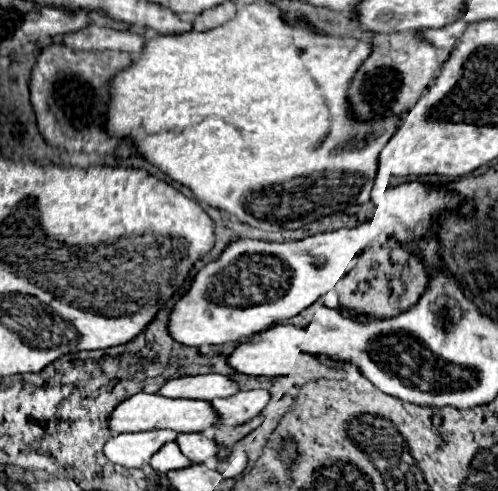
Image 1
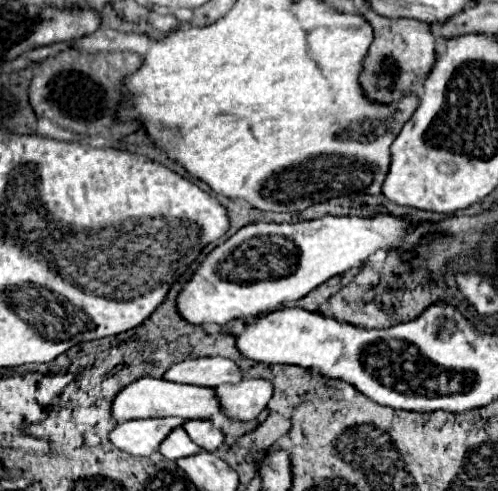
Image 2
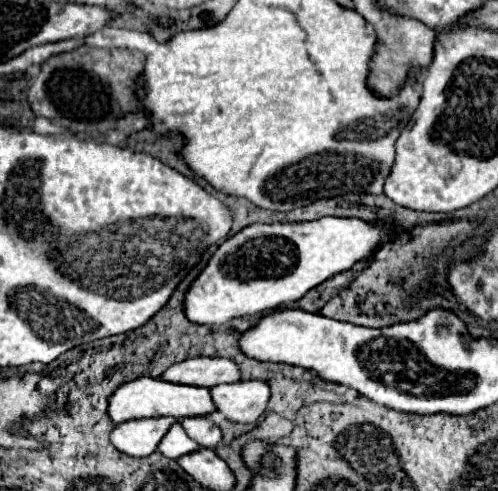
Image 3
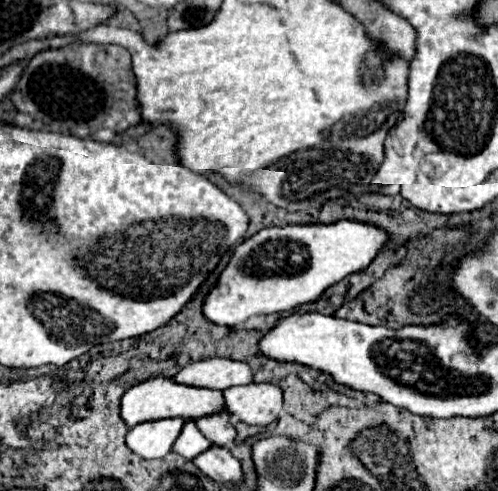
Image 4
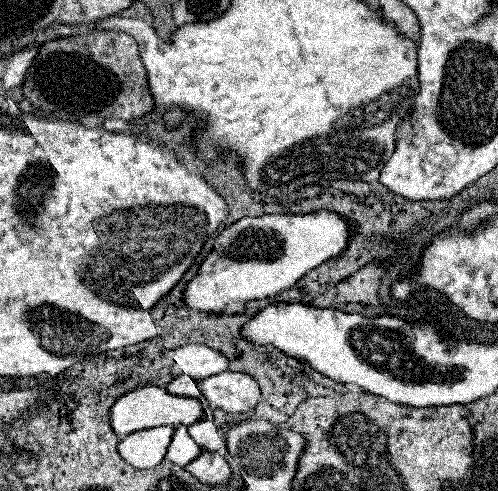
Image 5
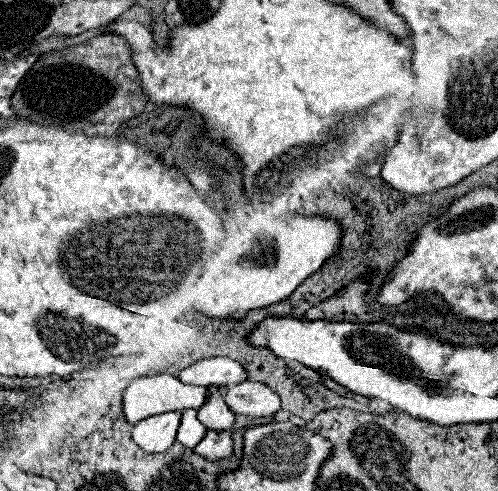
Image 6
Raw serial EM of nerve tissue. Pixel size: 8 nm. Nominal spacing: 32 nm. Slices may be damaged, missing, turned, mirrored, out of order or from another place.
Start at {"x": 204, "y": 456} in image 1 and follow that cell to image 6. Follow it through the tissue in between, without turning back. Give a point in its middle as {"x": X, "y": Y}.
{"x": 214, "y": 413}

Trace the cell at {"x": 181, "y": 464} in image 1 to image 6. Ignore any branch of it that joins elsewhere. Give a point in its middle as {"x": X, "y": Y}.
{"x": 189, "y": 432}

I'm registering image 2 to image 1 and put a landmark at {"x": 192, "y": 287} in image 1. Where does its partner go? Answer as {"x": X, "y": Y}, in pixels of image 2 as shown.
{"x": 197, "y": 267}

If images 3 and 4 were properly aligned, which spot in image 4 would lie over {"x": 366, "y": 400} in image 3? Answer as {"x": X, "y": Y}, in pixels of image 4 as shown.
{"x": 381, "y": 401}

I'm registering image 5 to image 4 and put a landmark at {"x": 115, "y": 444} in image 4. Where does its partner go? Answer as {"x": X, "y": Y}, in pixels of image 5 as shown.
{"x": 108, "y": 454}

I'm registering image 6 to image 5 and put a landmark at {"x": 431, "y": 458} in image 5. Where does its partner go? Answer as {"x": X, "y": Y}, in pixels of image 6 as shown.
{"x": 456, "y": 479}

